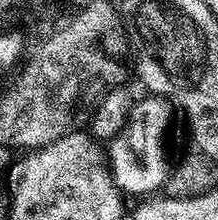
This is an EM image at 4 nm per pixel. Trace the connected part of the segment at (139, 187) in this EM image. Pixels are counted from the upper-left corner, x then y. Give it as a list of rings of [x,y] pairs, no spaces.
[[[145,96],[138,101],[129,113],[129,125],[123,131],[125,146],[133,158],[108,159],[113,179],[117,181],[122,195],[141,194],[137,196],[149,196],[160,191],[169,181],[171,163],[169,164],[169,133],[173,130],[174,103],[167,98]]]

